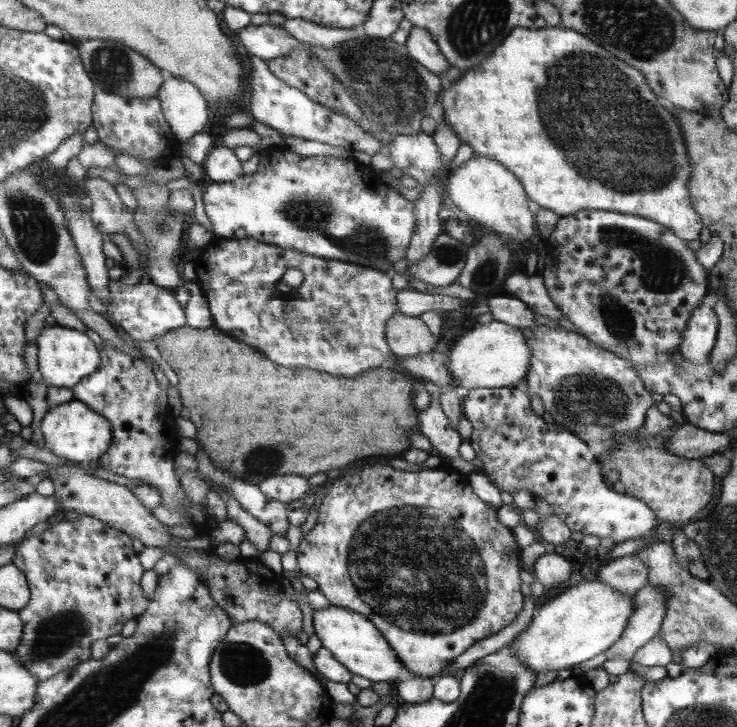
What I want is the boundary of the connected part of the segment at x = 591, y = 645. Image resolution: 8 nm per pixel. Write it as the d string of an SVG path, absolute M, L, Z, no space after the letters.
M600 579L582 581L558 596L543 600L532 623L508 645L514 647L518 661L536 674L570 669L606 653L621 638L634 610L634 597L602 583Z

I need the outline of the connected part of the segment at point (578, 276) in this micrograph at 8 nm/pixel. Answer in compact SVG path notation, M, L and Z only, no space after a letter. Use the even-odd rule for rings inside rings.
M585 210L559 217L547 242L542 278L550 298L576 326L578 334L635 365L666 363L680 348L694 309L706 300L708 282L704 268L696 264L694 250L669 227L640 215Z

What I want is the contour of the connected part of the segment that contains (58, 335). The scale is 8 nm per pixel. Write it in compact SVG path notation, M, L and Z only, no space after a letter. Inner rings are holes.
M50 325L46 327L37 341L40 345L39 355L43 380L49 387L73 389L83 379L96 373L98 366L101 366L101 354L98 354L94 340L80 330L64 327L64 325Z

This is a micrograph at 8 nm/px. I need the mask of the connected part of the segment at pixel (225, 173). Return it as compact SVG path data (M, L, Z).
M215 146L204 161L202 170L208 174L210 182L230 182L242 176L241 159L234 154L234 150Z

